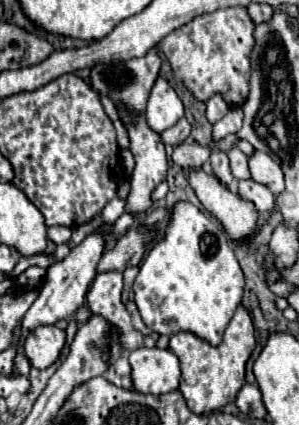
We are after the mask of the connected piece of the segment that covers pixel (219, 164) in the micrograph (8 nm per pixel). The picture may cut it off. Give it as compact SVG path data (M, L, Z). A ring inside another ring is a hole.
M223 150L213 152L211 158L209 158L209 162L211 162L211 170L213 170L213 174L215 174L227 188L233 188L233 192L237 192L237 180L235 180L233 174L231 174L227 152L223 152Z

